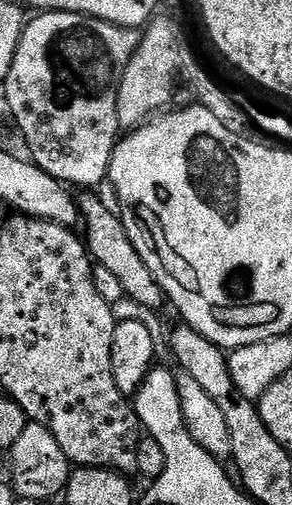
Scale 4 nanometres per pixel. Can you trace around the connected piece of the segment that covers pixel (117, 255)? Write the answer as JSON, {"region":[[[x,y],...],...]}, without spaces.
{"region":[[[82,192],[76,198],[81,217],[84,219],[84,226],[86,222],[84,241],[91,259],[97,265],[110,269],[120,279],[126,297],[136,300],[136,304],[144,304],[144,308],[155,312],[161,311],[161,306],[165,307],[168,299],[162,286],[156,280],[156,276],[152,276],[152,268],[148,268],[148,264],[144,264],[140,252],[136,252],[136,247],[133,246],[132,240],[128,240],[128,232],[124,228],[121,217],[113,209],[110,211],[94,194],[97,193]]]}

